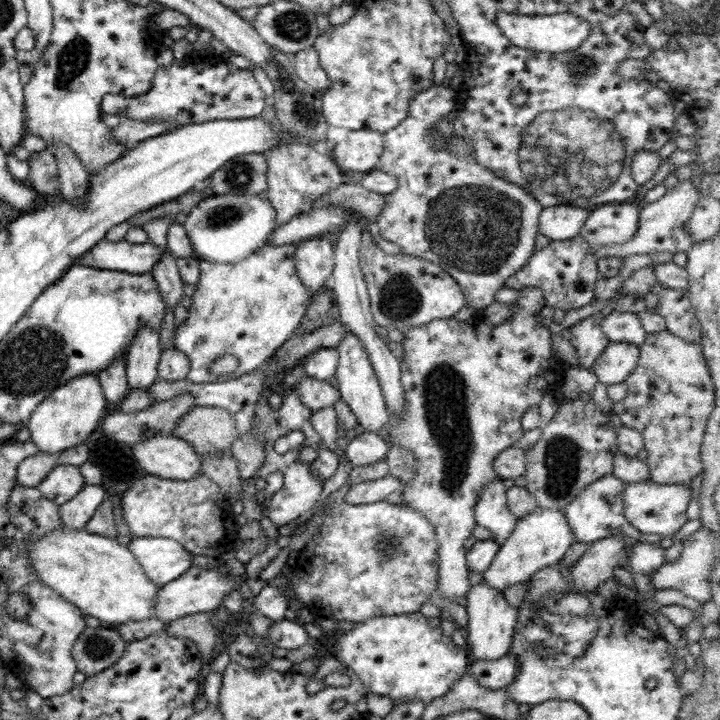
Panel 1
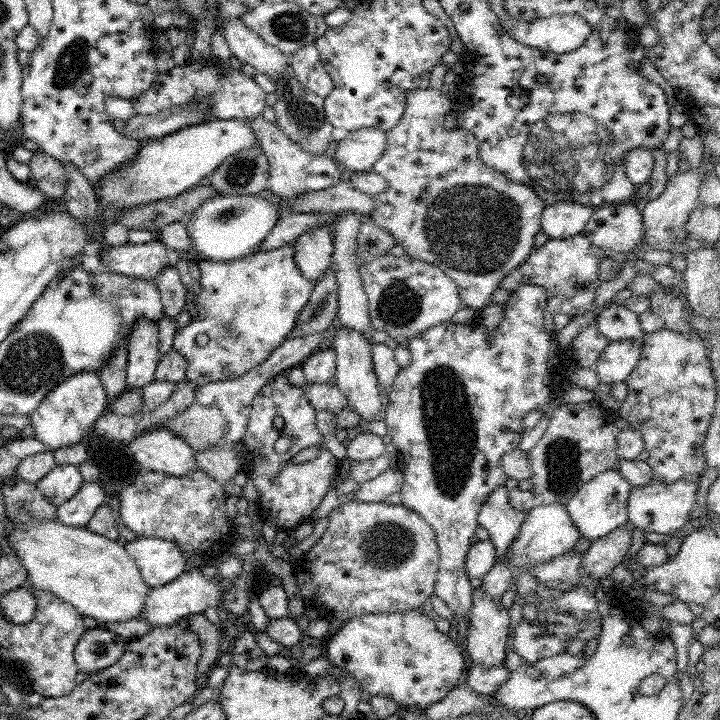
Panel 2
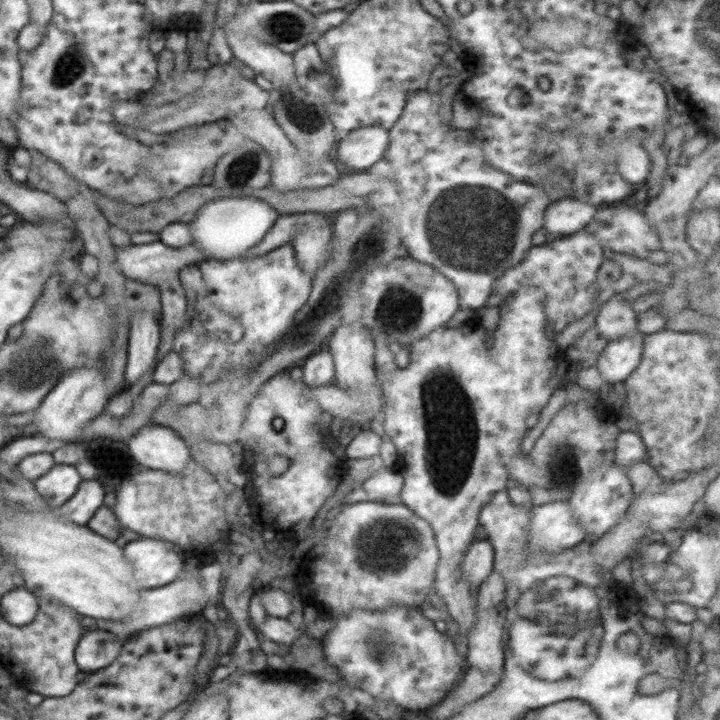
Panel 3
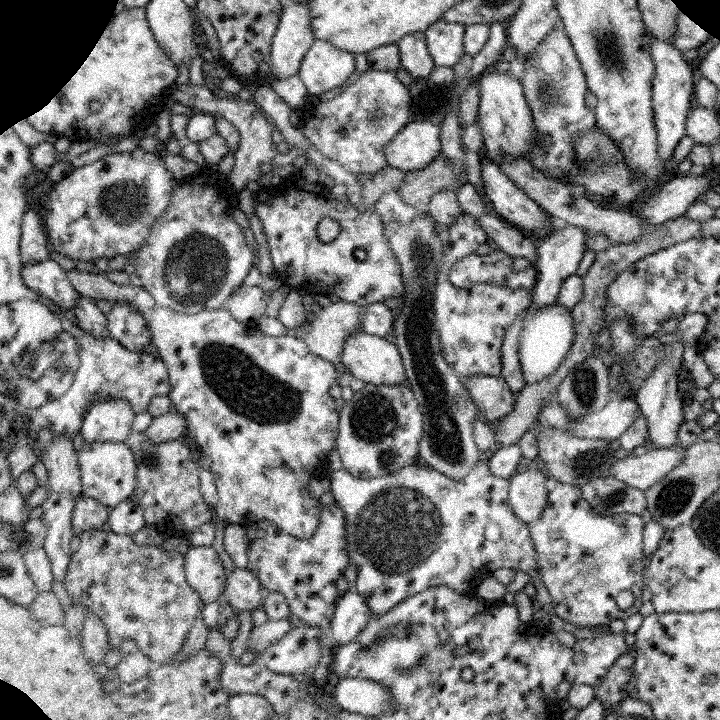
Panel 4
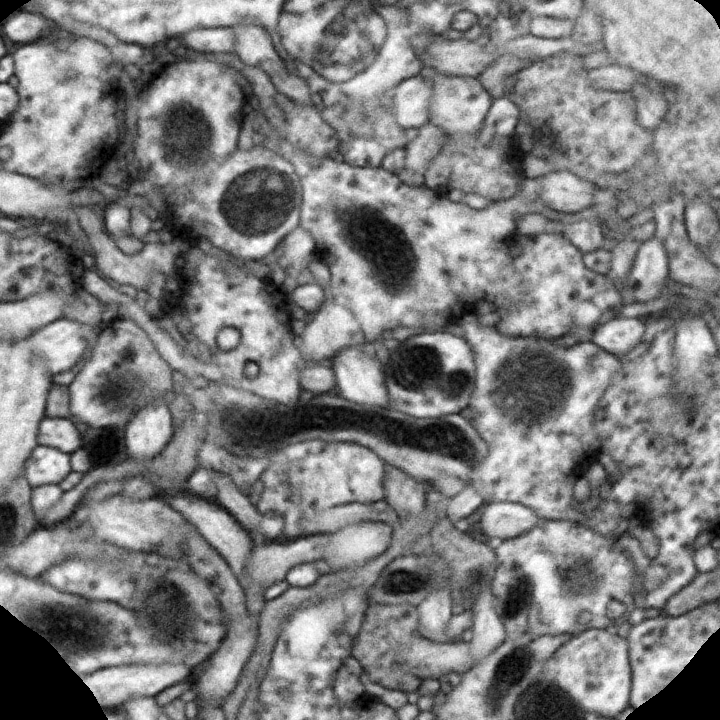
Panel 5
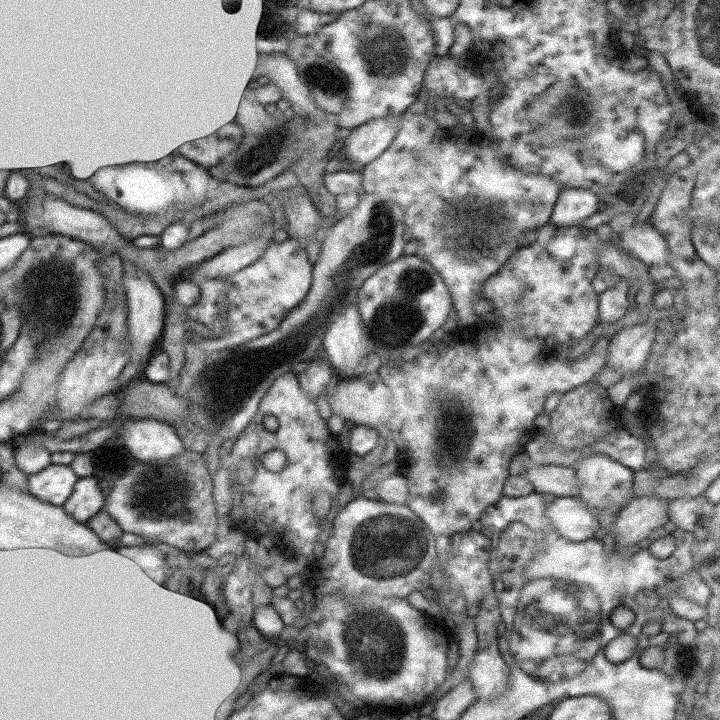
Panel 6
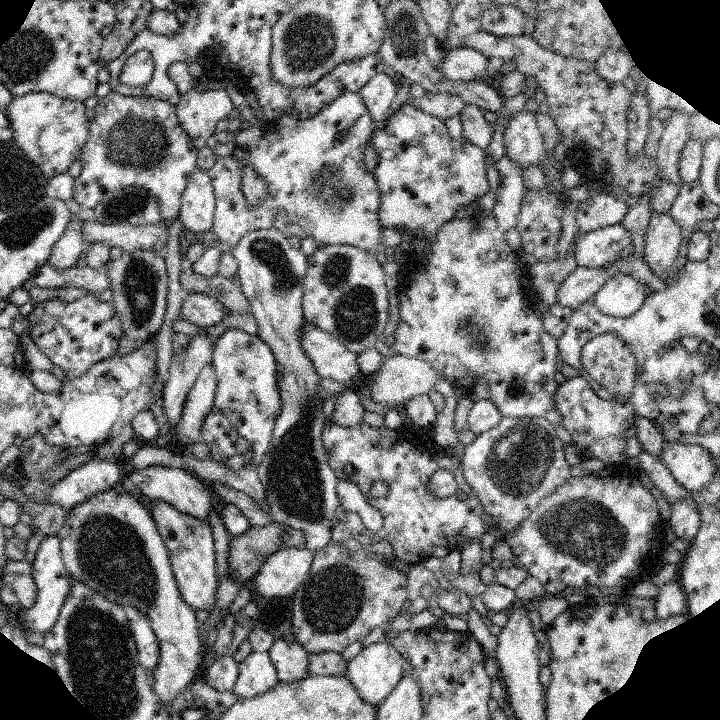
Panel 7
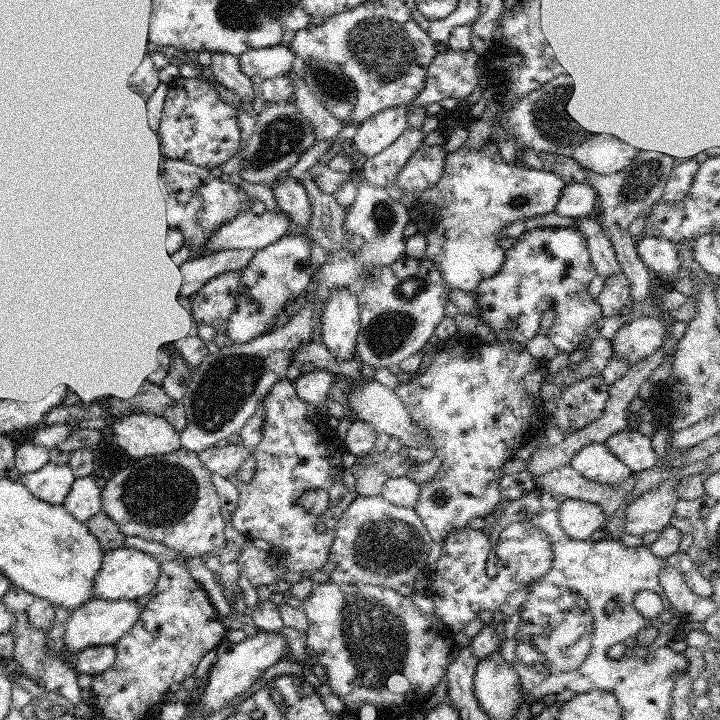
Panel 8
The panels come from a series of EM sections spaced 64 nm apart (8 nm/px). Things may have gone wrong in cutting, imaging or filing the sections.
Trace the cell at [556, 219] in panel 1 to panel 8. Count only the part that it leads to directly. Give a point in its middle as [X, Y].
[576, 200]

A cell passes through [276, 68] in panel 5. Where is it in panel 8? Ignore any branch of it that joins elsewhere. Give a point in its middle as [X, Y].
[497, 688]

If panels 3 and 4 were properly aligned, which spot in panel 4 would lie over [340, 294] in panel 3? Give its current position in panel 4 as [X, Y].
[425, 384]

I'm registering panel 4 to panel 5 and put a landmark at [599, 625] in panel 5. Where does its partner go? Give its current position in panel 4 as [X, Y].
[639, 583]

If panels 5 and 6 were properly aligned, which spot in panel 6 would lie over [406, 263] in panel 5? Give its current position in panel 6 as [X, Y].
[459, 403]

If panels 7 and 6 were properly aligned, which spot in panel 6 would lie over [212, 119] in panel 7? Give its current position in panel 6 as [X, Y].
[449, 92]

